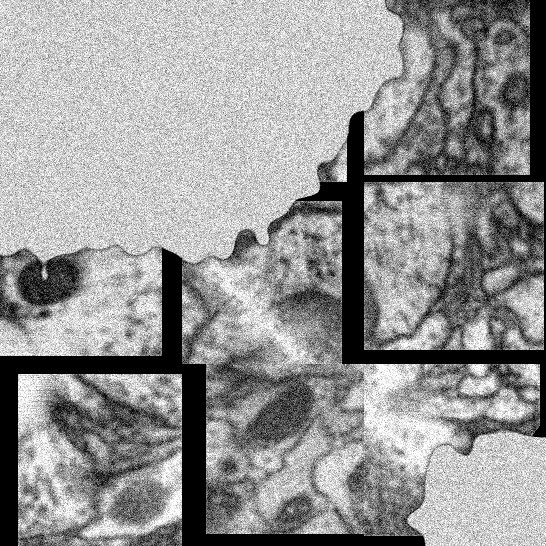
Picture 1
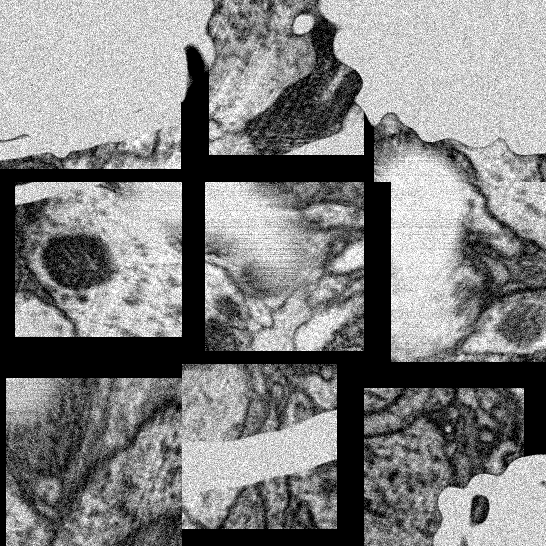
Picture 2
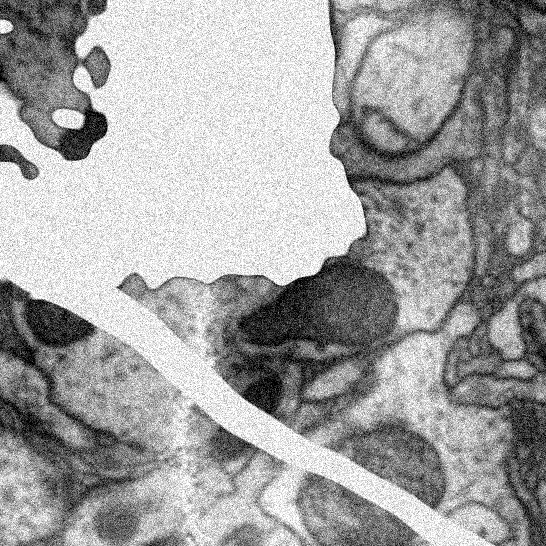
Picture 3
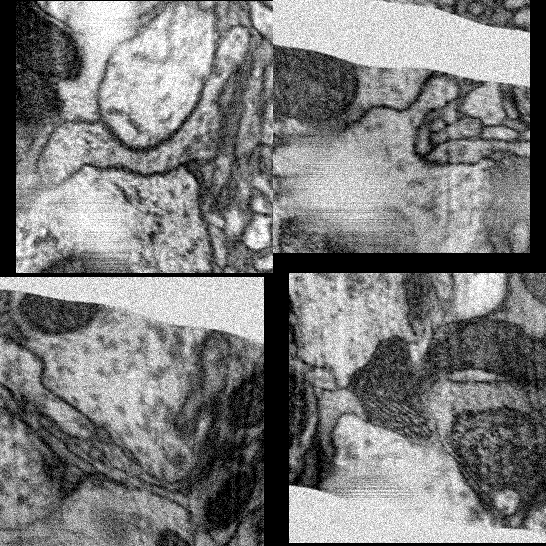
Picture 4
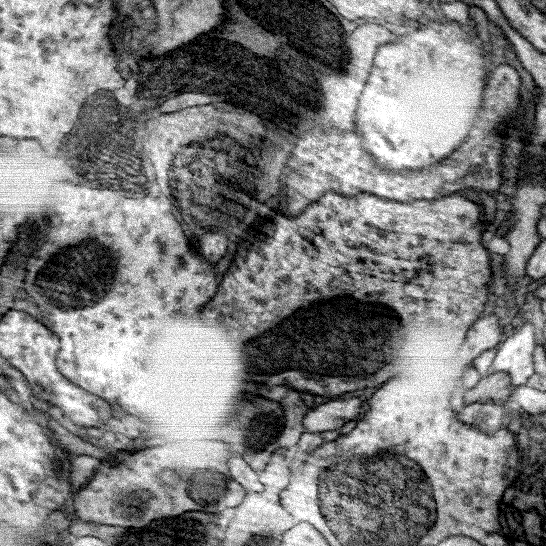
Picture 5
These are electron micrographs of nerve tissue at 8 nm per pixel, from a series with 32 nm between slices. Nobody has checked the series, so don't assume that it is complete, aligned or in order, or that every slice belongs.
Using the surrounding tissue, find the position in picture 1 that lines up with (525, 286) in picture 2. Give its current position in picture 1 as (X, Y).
(133, 461)

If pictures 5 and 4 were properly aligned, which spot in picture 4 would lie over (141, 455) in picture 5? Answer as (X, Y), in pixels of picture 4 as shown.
(121, 488)

